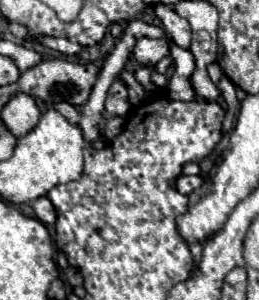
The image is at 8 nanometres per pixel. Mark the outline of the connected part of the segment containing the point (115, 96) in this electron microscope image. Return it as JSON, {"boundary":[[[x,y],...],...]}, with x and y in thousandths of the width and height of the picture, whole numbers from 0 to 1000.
{"boundary":[[[440,273],[417,300],[417,327],[409,327],[409,373],[425,387],[463,387],[479,393],[502,367],[502,340],[494,340],[494,293],[471,273]]]}

